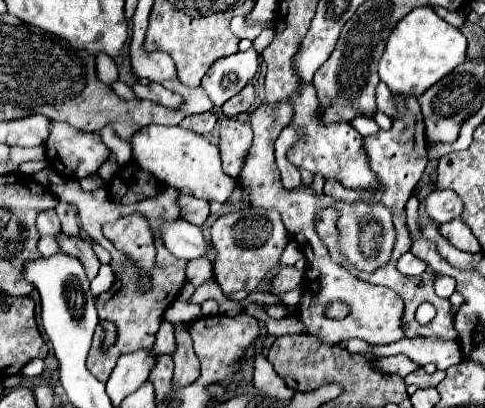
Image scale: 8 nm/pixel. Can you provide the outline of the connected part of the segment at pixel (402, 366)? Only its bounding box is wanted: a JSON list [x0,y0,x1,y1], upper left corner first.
[373,354,419,378]

